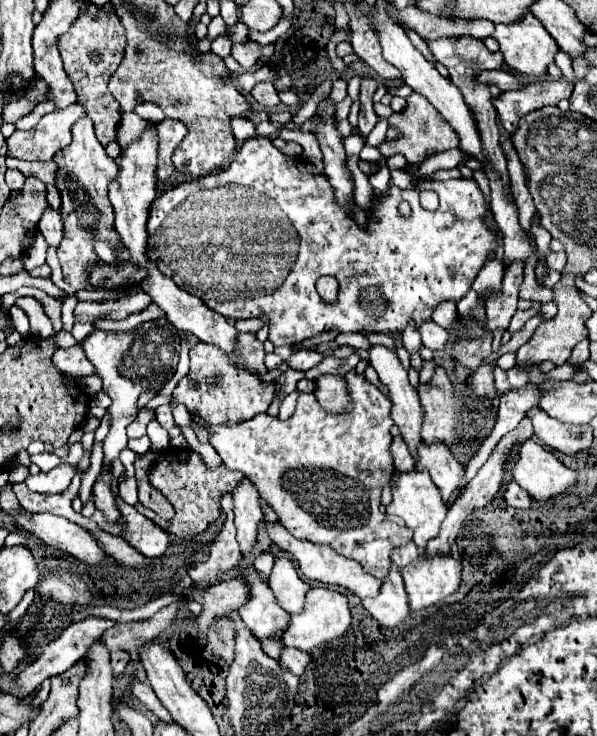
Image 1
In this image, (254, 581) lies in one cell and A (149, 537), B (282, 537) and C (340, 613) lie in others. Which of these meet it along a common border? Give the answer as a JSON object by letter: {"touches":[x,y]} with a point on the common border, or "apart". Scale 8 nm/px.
{"A":"apart","B":"apart","C":{"touches":[284,630]}}

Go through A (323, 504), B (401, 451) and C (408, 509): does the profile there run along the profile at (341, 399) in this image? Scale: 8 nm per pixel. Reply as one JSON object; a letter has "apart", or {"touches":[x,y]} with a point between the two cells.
{"A":{"touches":[345,409]},"B":"apart","C":"apart"}

